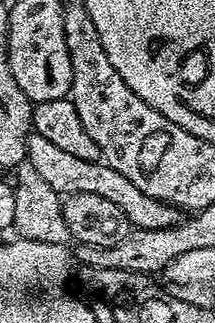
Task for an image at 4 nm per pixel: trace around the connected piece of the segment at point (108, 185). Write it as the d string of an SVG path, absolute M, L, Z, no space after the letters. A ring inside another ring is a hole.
M36 132L30 133L25 149L27 161L39 172L45 183L50 184L55 193L66 196L73 193L91 193L96 196L103 196L106 200L121 209L127 220L139 230L154 230L155 228L167 228L176 226L179 221L178 207L167 204L163 200L157 200L155 196L147 196L147 192L142 192L123 176L123 172L115 172L103 161L92 162L91 160L79 160L79 156L71 156L67 152L55 148L51 140L46 140L44 136L39 136Z

